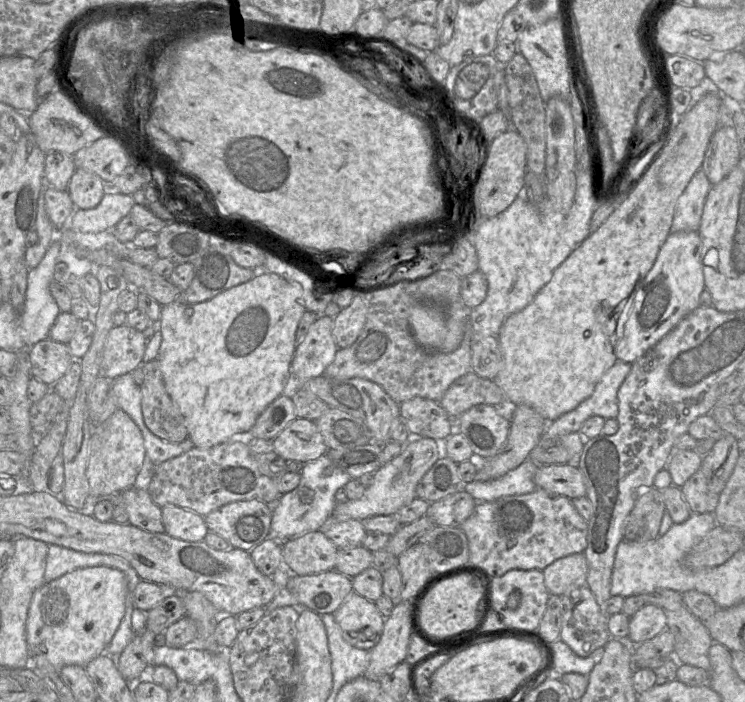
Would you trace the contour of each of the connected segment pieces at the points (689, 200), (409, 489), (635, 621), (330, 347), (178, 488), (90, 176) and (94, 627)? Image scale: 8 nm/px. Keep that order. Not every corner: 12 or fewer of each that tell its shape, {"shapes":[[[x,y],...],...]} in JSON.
{"shapes":[[[699,169],[676,203],[671,233],[698,231],[712,184]],[[413,436],[333,520],[394,515],[445,457],[443,439]],[[645,604],[630,617],[638,645],[667,629],[665,610]],[[318,315],[295,349],[291,373],[322,375],[338,347],[333,317]],[[246,433],[155,466],[160,507],[203,517],[235,501],[273,505]],[[75,170],[67,191],[75,208],[95,208],[105,194],[97,174]],[[76,569],[34,592],[31,657],[59,672],[105,653],[126,574]]]}

